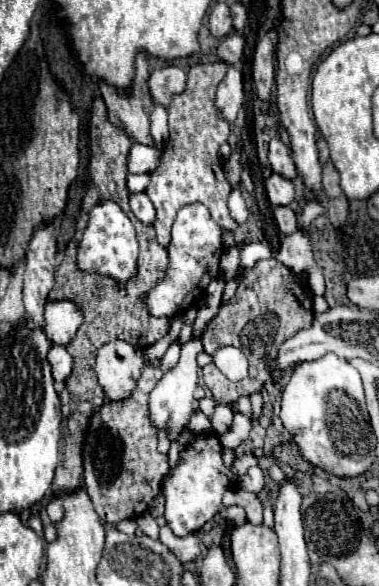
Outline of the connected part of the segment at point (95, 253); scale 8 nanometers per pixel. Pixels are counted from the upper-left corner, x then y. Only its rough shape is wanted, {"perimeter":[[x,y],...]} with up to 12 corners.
{"perimeter":[[113,201],[97,203],[77,267],[123,289],[137,275],[135,227]]}

